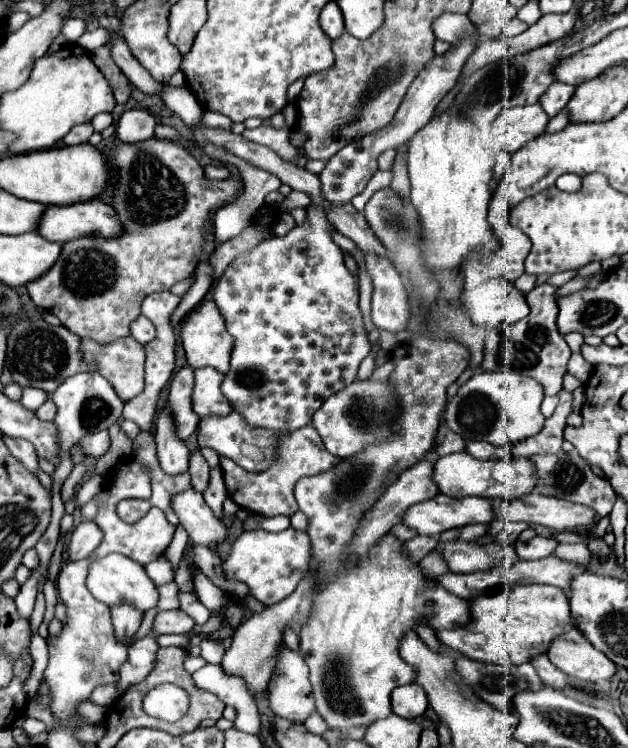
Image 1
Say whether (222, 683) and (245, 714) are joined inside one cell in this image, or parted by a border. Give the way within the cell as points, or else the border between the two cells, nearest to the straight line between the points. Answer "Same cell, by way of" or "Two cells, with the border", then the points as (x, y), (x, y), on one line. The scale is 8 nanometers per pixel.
Same cell, by way of (238, 698)

